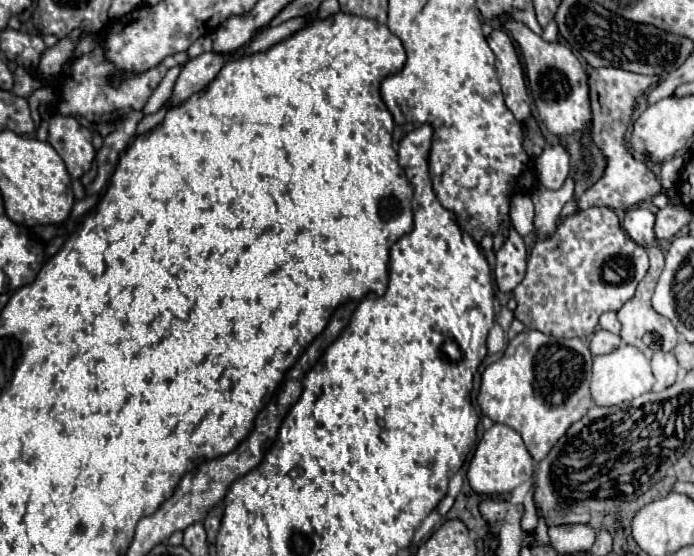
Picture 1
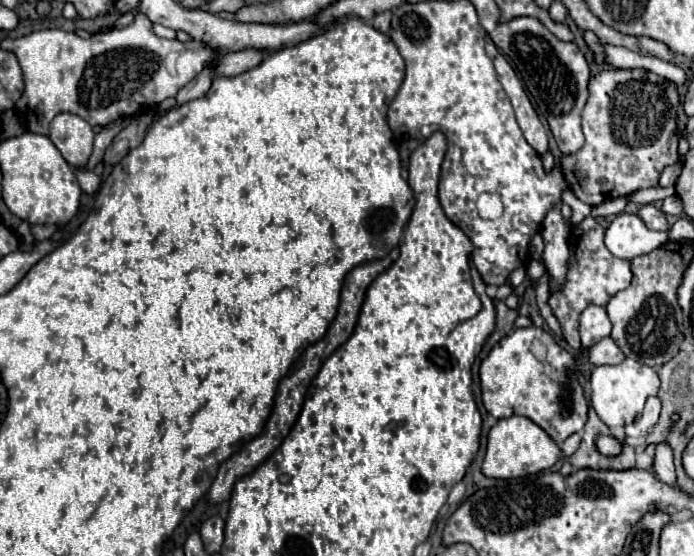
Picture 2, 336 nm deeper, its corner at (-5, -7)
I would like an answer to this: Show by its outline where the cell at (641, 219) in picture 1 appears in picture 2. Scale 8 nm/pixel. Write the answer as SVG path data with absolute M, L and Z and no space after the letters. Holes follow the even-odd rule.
M621 213L605 231L607 249L619 259L635 259L663 247L669 241L665 231L651 231L647 225L629 213Z

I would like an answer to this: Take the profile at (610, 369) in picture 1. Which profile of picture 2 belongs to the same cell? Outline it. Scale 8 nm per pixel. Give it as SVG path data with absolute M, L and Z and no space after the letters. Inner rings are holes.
M625 359L619 365L599 365L593 369L591 375L591 405L595 401L595 411L599 419L607 427L625 427L629 425L645 405L645 399L649 395L657 395L659 391L659 377L657 373L633 359Z

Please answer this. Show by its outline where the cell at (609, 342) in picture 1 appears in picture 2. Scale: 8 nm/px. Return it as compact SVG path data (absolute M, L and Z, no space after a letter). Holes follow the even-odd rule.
M611 337L601 339L589 349L589 361L591 365L617 365L625 359L623 351L617 347L617 343Z

